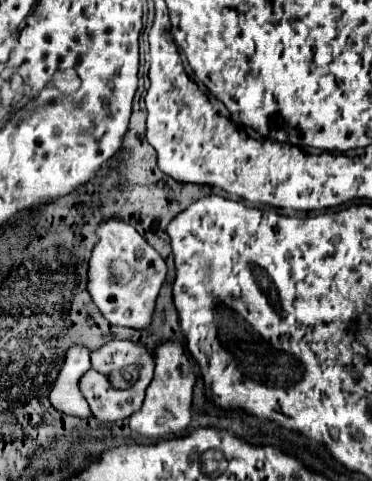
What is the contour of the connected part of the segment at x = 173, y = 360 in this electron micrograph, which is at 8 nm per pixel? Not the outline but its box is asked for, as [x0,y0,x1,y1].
[130,341,194,439]

